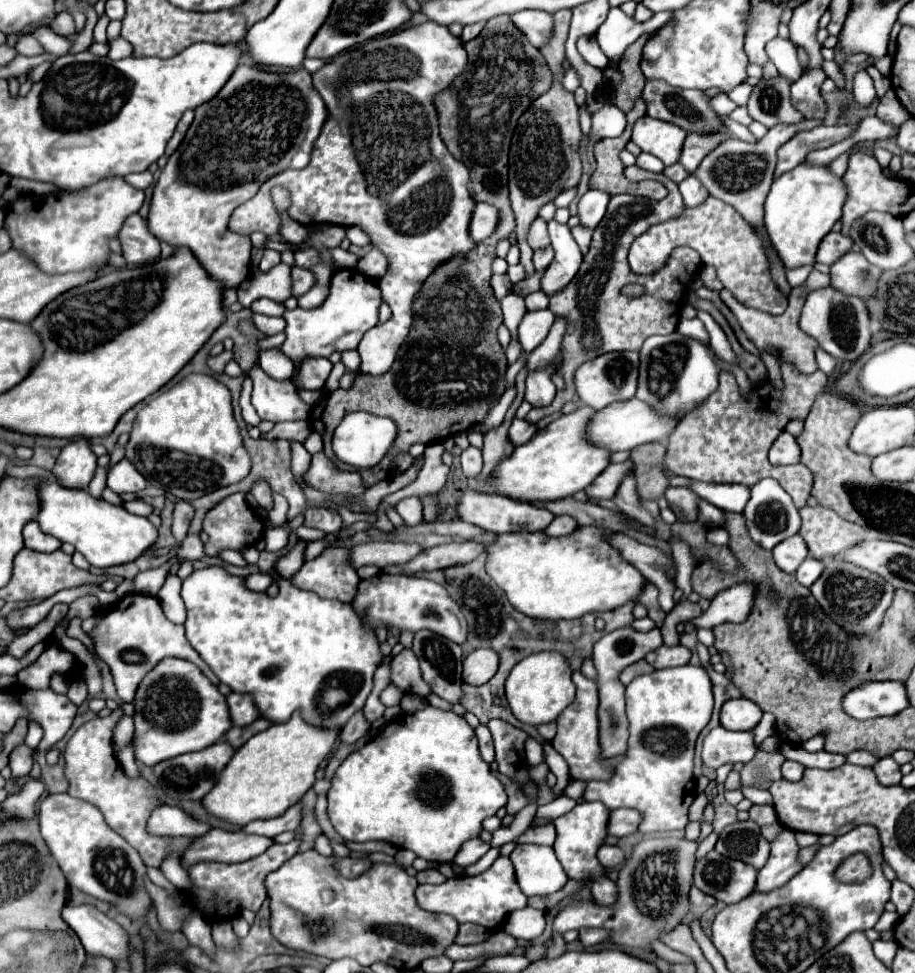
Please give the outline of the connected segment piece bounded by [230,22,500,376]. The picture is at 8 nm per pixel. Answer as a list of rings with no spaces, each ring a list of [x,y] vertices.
[[[436,22],[412,26],[338,54],[324,68],[312,74],[314,88],[326,104],[328,118],[314,142],[310,164],[302,170],[286,170],[270,178],[266,184],[262,184],[258,194],[238,206],[230,218],[230,230],[238,234],[252,234],[256,230],[268,236],[276,234],[280,226],[280,214],[270,190],[274,186],[282,186],[290,192],[288,216],[292,220],[304,226],[362,226],[370,234],[372,246],[378,246],[388,258],[388,272],[378,280],[378,286],[382,290],[382,300],[392,308],[392,318],[384,324],[376,324],[364,334],[360,342],[360,372],[364,374],[378,376],[390,370],[394,364],[396,354],[412,326],[412,302],[432,270],[452,256],[474,250],[476,242],[482,242],[498,228],[500,212],[490,204],[476,204],[476,200],[468,194],[468,168],[446,150],[446,144],[440,138],[438,110],[434,100],[440,92],[446,90],[446,86],[452,84],[454,78],[464,72],[466,64],[468,54],[462,38],[454,36],[446,26]]]

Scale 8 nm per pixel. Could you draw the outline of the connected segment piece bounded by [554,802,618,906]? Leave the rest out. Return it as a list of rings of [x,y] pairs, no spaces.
[[[578,802],[570,812],[562,814],[560,818],[554,820],[556,826],[556,842],[554,850],[564,866],[566,874],[570,878],[592,878],[592,896],[598,904],[614,904],[616,902],[616,882],[608,880],[598,858],[596,850],[600,848],[602,840],[606,838],[606,822],[608,822],[610,810],[602,802]]]

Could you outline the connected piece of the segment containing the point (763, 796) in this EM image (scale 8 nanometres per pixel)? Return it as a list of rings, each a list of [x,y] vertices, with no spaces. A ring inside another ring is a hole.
[[[742,786],[740,790],[742,790],[744,798],[752,800],[754,804],[768,804],[768,806],[772,806],[772,804],[774,804],[772,794],[770,794],[768,790],[762,790],[762,788],[746,788],[746,786]]]

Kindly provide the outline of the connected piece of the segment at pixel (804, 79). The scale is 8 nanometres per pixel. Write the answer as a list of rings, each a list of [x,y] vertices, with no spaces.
[[[810,68],[800,76],[800,80],[792,84],[792,90],[790,90],[792,102],[802,112],[804,118],[818,118],[818,120],[824,118],[826,104],[820,96],[820,84],[824,80],[826,80],[826,74],[822,68]]]

